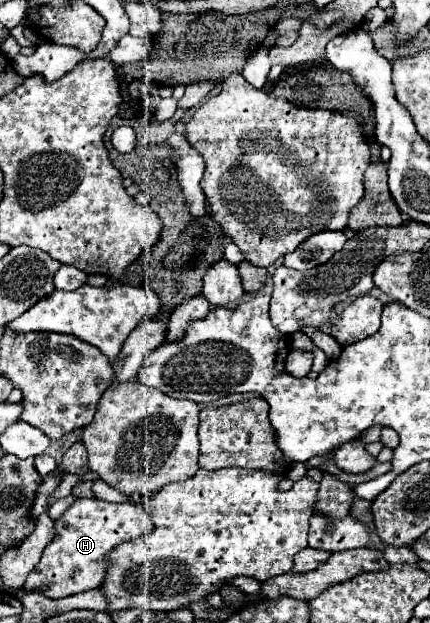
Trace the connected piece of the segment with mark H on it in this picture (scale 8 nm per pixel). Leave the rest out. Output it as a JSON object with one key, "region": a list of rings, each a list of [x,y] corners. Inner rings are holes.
{"region":[[[75,499],[69,509],[55,519],[55,537],[43,551],[41,561],[29,573],[25,591],[39,591],[45,597],[59,599],[81,591],[97,589],[109,569],[107,555],[121,543],[149,535],[153,521],[143,503],[109,503],[101,499]]]}

